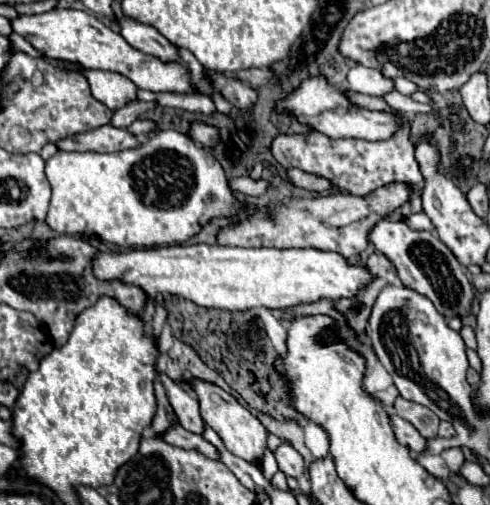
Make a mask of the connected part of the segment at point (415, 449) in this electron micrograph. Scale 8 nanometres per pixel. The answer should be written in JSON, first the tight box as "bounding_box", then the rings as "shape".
{"bounding_box":[387,408,427,456],"shape":[[[387,408],[387,412],[389,412],[389,416],[391,416],[391,424],[393,424],[393,430],[395,430],[395,438],[397,438],[401,444],[405,444],[415,456],[423,454],[423,452],[427,450],[427,438],[423,438],[423,436],[415,430],[415,426],[411,426],[407,420],[399,418],[399,416],[395,414],[395,408]]]}

